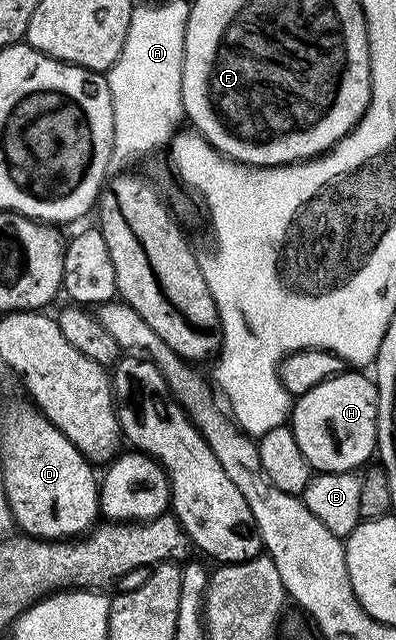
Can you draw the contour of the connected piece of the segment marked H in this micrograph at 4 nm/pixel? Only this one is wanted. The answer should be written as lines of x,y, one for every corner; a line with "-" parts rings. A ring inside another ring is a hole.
343,370
320,382
320,386
312,386
308,394
293,401
288,424
315,473
352,472
361,469
375,455
378,443
378,386
371,377
369,380
358,372
361,371

